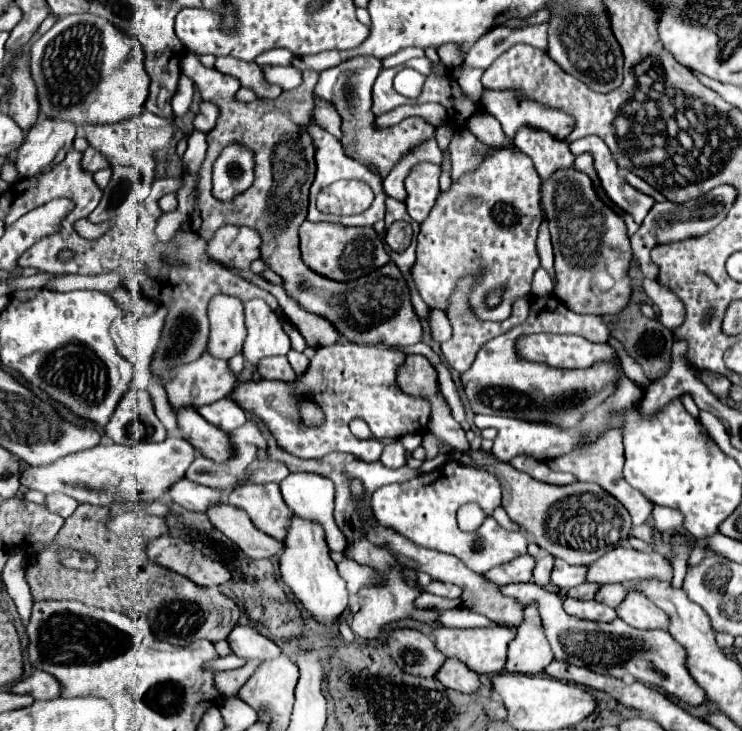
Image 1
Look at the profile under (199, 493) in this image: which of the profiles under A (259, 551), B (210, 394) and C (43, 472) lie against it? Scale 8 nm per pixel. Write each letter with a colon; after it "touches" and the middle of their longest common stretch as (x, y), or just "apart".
A: touches (213, 505)
B: apart
C: touches (174, 482)

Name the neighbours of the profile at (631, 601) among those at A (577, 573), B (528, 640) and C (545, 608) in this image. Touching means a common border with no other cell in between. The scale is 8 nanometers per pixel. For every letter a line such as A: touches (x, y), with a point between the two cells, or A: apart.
A: apart
B: apart
C: touches (639, 627)

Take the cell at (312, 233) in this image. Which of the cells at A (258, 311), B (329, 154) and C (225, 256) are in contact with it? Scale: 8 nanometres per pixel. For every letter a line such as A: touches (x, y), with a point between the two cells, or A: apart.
A: apart
B: touches (317, 221)
C: apart

